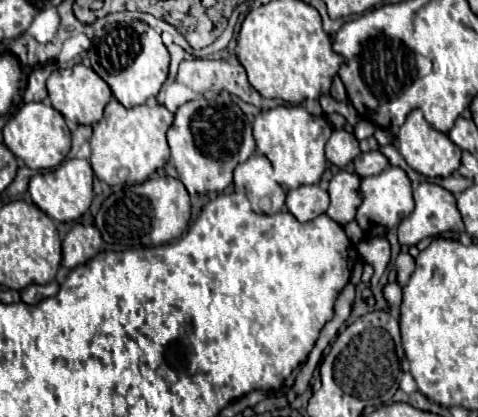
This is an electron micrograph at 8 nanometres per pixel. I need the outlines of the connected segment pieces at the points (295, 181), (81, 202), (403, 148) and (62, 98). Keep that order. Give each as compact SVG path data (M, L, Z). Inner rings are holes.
M276 106L262 110L254 120L254 138L258 152L268 156L274 166L274 178L284 188L318 184L326 170L324 144L332 134L332 124L324 116L312 116L302 106Z
M70 158L50 172L40 172L32 176L28 192L32 196L32 202L50 218L58 222L72 222L72 220L78 220L82 214L86 214L92 204L92 198L94 198L92 180L94 180L94 172L90 162L80 158Z
M414 108L408 116L406 116L406 122L400 126L398 130L398 150L400 154L404 156L404 160L408 162L408 166L428 178L436 178L436 176L450 176L454 170L458 170L460 166L460 154L462 150L456 148L456 144L452 144L452 140L444 134L444 132L438 132L436 128L432 128L426 120L424 120L424 114Z
M76 64L72 68L64 68L64 70L54 70L48 78L48 98L52 102L52 106L70 122L74 124L96 124L102 118L104 106L108 104L112 90L108 88L108 84L96 74L92 72L92 68L86 68L84 64Z

